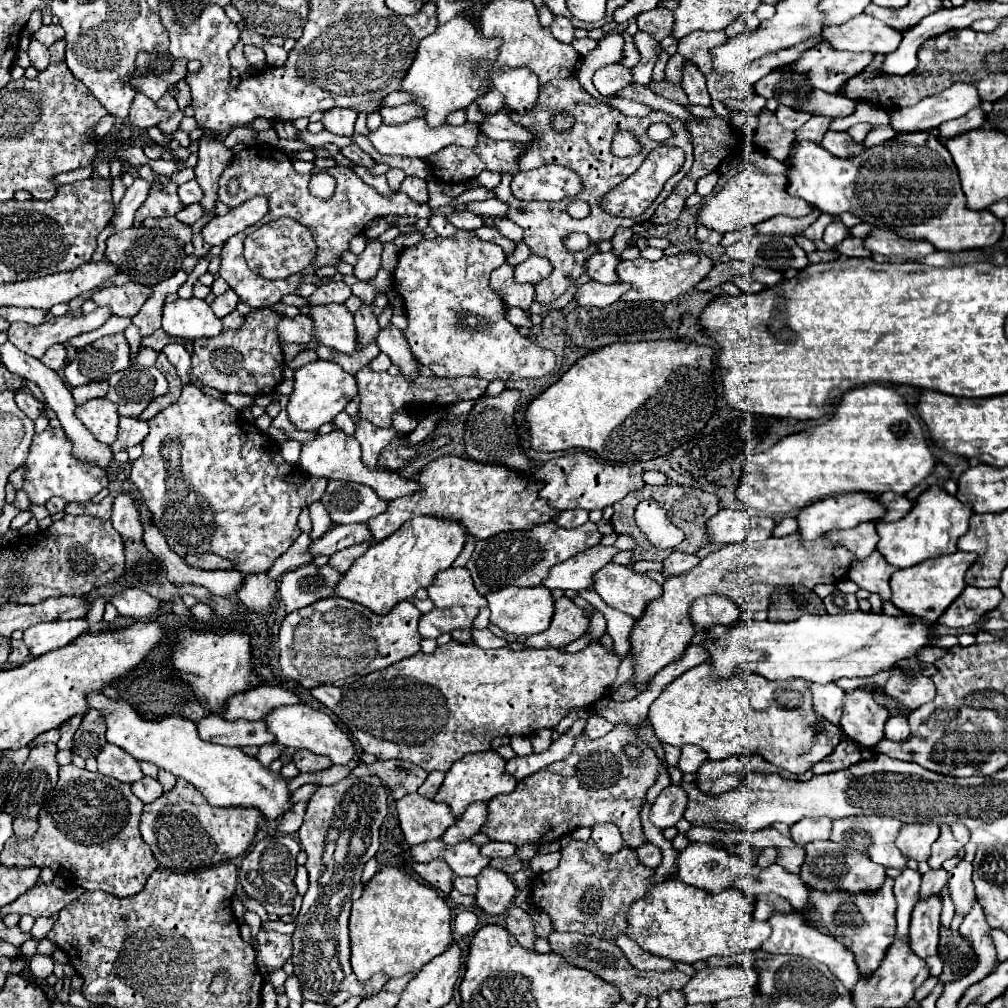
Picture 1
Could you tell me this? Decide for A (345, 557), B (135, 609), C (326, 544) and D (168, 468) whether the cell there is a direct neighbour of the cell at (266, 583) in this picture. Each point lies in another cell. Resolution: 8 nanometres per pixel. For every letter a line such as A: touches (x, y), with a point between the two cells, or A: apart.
A: apart
B: apart
C: apart
D: touches (255, 573)

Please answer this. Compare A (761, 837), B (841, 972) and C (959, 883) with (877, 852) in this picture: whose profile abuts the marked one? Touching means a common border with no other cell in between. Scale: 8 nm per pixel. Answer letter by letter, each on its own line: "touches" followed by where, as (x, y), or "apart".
A: apart
B: apart
C: apart

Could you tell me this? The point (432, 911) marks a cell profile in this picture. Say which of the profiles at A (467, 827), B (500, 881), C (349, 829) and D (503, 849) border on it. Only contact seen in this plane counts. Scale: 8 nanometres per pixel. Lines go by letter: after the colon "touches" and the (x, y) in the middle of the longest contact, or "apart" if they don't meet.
A: apart
B: apart
C: touches (350, 948)
D: apart

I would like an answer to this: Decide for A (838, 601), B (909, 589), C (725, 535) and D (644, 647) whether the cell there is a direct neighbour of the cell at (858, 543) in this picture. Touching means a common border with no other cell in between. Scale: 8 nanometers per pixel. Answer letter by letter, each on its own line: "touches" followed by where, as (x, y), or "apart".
A: apart
B: apart
C: apart
D: touches (840, 545)

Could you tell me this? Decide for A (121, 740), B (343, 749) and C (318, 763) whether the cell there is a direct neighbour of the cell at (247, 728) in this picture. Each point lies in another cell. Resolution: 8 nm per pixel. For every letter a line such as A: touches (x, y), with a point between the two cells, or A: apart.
A: touches (213, 742)
B: touches (269, 731)
C: apart

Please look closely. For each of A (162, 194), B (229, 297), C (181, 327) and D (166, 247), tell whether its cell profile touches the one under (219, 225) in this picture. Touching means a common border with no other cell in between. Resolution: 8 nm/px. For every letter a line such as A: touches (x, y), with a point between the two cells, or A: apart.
A: apart
B: apart
C: apart
D: apart

